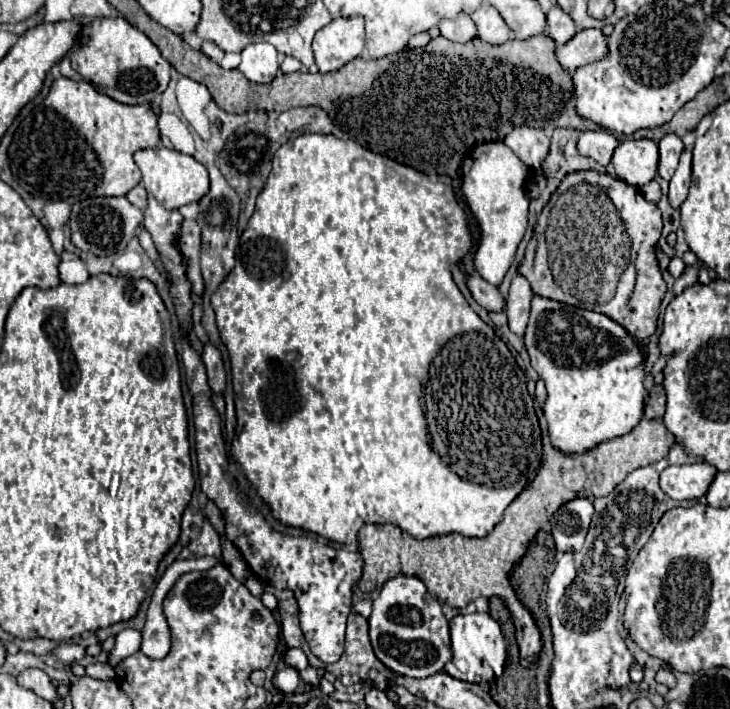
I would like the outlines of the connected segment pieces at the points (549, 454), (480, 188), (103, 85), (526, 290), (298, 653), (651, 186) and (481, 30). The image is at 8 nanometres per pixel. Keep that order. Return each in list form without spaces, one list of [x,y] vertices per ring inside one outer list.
[[[536,410],[542,437],[542,460],[538,474],[530,486],[526,486],[520,496],[506,508],[502,522],[494,526],[492,534],[484,538],[468,538],[462,534],[442,534],[432,536],[426,540],[416,540],[404,530],[400,530],[394,524],[364,524],[358,532],[358,546],[360,554],[364,558],[364,574],[358,582],[358,588],[362,592],[378,590],[384,582],[398,574],[416,576],[420,578],[428,592],[438,598],[438,602],[448,604],[452,608],[466,608],[470,602],[474,602],[480,596],[500,596],[504,604],[508,606],[514,626],[516,626],[516,640],[520,646],[520,664],[532,666],[542,650],[540,630],[534,624],[532,614],[520,604],[516,598],[510,582],[508,572],[512,566],[524,556],[528,542],[536,536],[538,530],[542,530],[548,524],[548,518],[566,502],[578,498],[578,496],[590,496],[590,488],[578,488],[566,480],[568,470],[572,472],[574,466],[582,466],[584,456],[568,454],[552,448],[547,421],[542,410]]]
[[[486,142],[484,146],[474,146],[462,166],[462,194],[480,232],[474,252],[474,266],[478,274],[494,286],[498,286],[508,272],[528,226],[528,198],[524,192],[528,174],[530,168],[524,166],[520,158],[508,146],[504,146],[504,142]]]
[[[122,16],[96,18],[84,24],[76,44],[60,60],[60,70],[62,76],[78,82],[90,82],[98,88],[98,92],[128,106],[152,104],[170,82],[170,64],[162,58],[160,50],[148,40],[146,34],[130,26]]]
[[[516,276],[510,286],[510,294],[506,298],[506,314],[508,314],[508,324],[510,330],[518,336],[524,336],[528,316],[530,316],[530,298],[532,298],[530,284],[524,276]]]
[[[290,648],[290,650],[286,652],[286,656],[284,656],[284,662],[286,662],[288,666],[296,668],[298,672],[308,668],[308,660],[306,660],[306,654],[304,654],[302,648]]]
[[[648,182],[644,188],[642,188],[642,194],[644,194],[644,198],[648,200],[648,202],[658,202],[660,200],[660,186],[658,186],[658,182]]]
[[[484,2],[476,12],[472,12],[470,18],[474,20],[474,24],[478,28],[478,38],[488,44],[498,46],[512,38],[510,28],[506,26],[506,22],[498,14],[498,10],[488,2]]]

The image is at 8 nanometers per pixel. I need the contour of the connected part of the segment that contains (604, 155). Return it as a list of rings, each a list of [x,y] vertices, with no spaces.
[[[592,130],[592,132],[582,132],[578,136],[578,152],[582,156],[588,156],[596,160],[602,166],[610,164],[612,152],[618,146],[618,140],[614,134],[606,130]]]

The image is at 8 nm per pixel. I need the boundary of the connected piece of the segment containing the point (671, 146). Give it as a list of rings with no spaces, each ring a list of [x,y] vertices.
[[[666,134],[660,142],[658,142],[658,150],[660,150],[660,160],[658,160],[658,174],[664,180],[670,180],[676,166],[678,166],[678,158],[684,150],[682,140],[676,134]]]

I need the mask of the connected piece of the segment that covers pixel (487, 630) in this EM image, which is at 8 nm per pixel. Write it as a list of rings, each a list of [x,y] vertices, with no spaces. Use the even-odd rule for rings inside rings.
[[[474,612],[454,616],[450,620],[450,636],[452,636],[452,660],[444,666],[446,674],[474,684],[490,682],[502,674],[506,662],[506,642],[498,622],[490,614]]]

